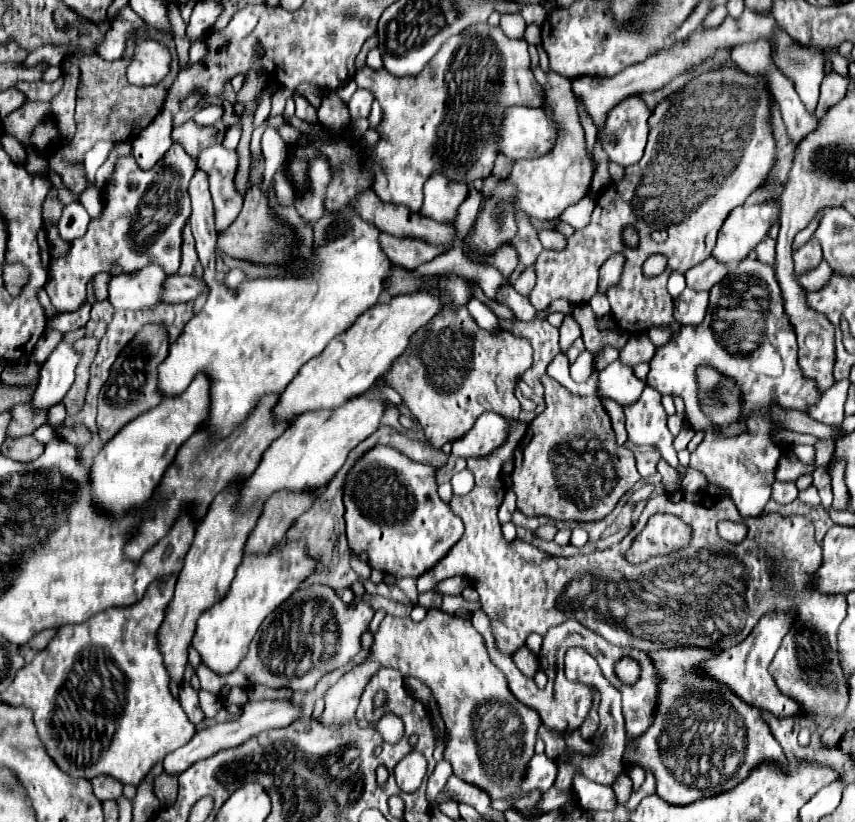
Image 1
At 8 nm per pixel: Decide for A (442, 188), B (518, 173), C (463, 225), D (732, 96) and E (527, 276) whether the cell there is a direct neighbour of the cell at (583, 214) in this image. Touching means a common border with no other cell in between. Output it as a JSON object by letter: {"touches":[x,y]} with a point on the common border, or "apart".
{"A":"apart","B":{"touches":[575,203]},"C":"apart","D":{"touches":[584,226]},"E":"apart"}

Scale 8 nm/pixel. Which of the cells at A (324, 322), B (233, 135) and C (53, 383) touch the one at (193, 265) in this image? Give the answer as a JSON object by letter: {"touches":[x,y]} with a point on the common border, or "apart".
{"A":{"touches":[195,247]},"B":"apart","C":"apart"}

